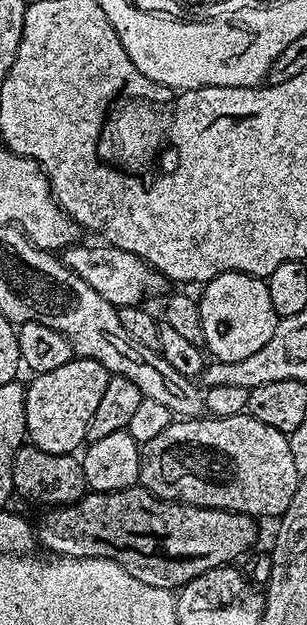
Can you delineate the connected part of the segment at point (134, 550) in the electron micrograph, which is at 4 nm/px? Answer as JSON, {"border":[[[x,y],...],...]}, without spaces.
{"border":[[[141,485],[123,491],[90,491],[75,503],[51,507],[43,512],[38,523],[36,519],[36,539],[41,546],[43,543],[54,551],[52,553],[67,559],[111,559],[132,573],[136,581],[144,581],[144,585],[163,587],[169,591],[185,587],[188,581],[200,577],[200,573],[208,573],[208,569],[224,567],[241,560],[258,539],[259,520],[255,516],[173,503],[171,499],[156,497]]]}

